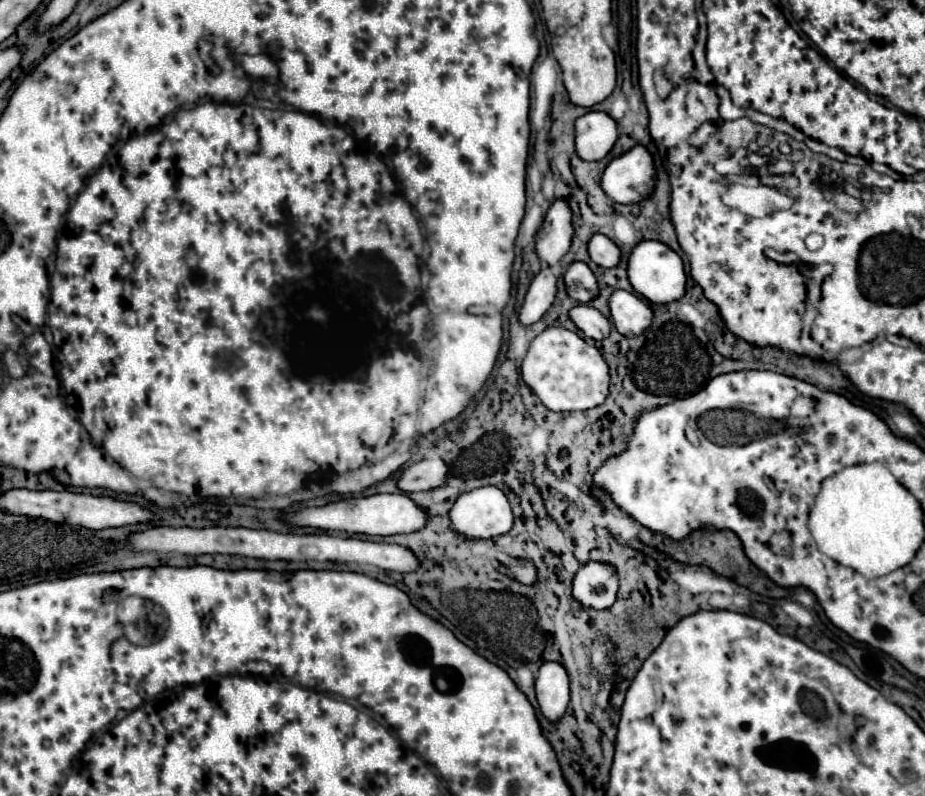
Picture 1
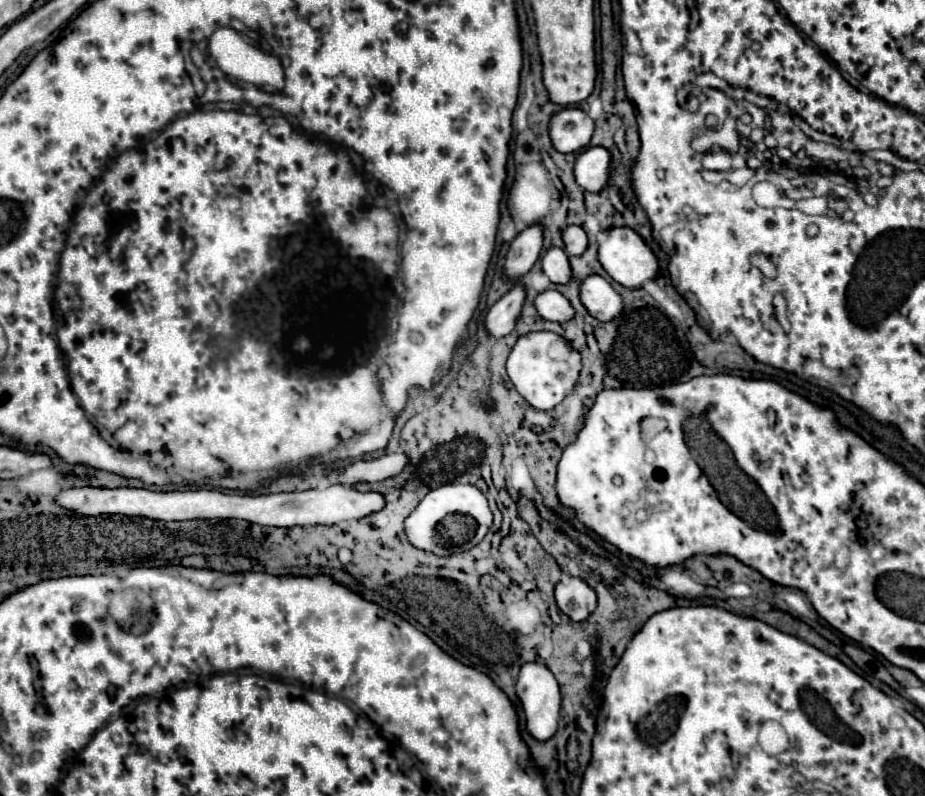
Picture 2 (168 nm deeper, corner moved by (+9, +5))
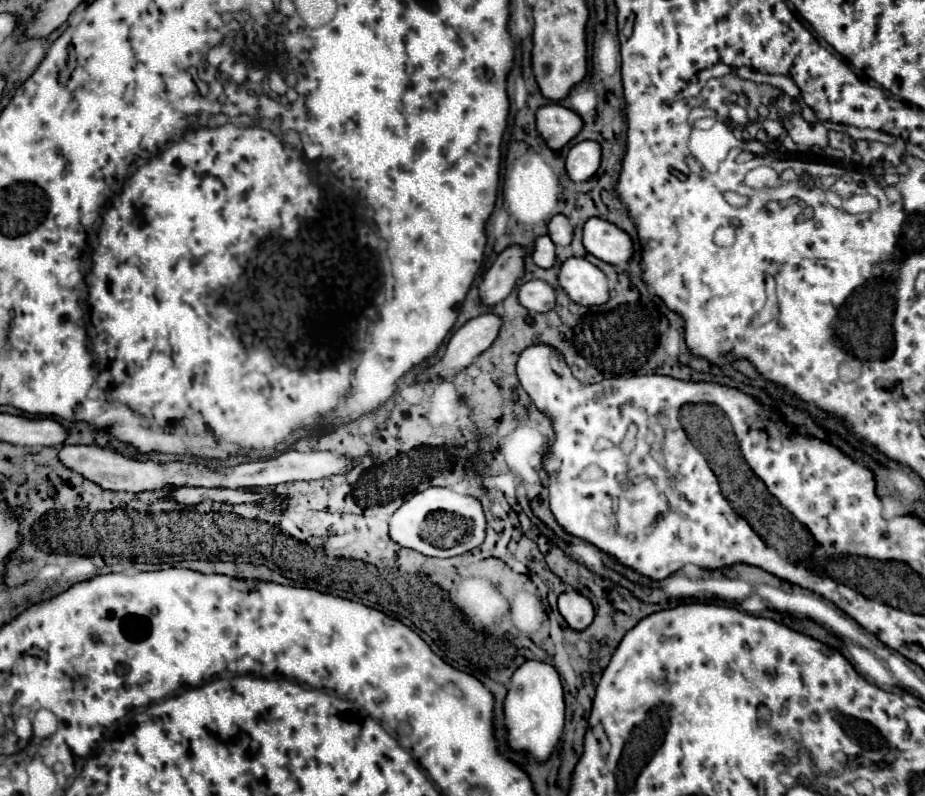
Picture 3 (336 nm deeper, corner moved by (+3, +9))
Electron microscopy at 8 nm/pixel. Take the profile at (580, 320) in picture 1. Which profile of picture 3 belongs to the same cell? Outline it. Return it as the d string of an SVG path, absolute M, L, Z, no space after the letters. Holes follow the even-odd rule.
M532 280L520 286L518 300L530 312L548 312L556 306L556 290L544 280Z

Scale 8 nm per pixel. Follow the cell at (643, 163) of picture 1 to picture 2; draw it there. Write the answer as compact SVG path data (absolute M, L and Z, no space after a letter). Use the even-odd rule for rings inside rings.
M602 146L580 152L574 162L574 178L578 186L588 192L600 192L608 182L608 164L610 152Z

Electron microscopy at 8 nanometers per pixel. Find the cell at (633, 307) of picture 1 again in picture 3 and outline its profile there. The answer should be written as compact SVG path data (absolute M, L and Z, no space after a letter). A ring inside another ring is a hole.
M568 258L560 264L560 286L582 306L602 306L610 300L606 274L586 258Z

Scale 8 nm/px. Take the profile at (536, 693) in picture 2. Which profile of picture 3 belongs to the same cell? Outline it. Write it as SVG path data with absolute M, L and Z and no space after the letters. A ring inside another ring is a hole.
M538 660L524 662L512 676L504 702L504 716L508 726L508 746L526 752L530 760L544 762L564 730L564 690L554 666Z

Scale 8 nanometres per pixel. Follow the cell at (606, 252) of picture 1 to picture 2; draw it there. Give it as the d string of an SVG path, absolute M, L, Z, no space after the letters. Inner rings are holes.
M566 226L562 230L562 240L564 240L564 252L570 256L582 254L588 244L586 232L580 226Z

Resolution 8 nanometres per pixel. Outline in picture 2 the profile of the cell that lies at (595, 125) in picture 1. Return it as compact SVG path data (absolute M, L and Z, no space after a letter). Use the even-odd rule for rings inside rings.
M562 108L550 118L548 134L558 152L578 152L594 134L594 120L580 108Z

